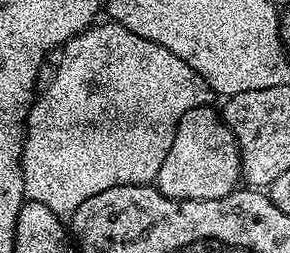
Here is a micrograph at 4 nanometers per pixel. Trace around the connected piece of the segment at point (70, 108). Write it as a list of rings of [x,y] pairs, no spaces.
[[[99,20],[82,30],[79,34],[74,34],[72,38],[62,47],[61,55],[63,59],[59,62],[59,67],[55,70],[55,75],[51,78],[51,83],[47,87],[42,87],[41,93],[32,101],[31,110],[27,113],[27,135],[23,138],[23,196],[28,202],[45,204],[53,216],[64,220],[70,220],[89,200],[89,196],[97,196],[97,192],[106,192],[108,188],[118,186],[146,186],[154,183],[155,178],[161,172],[161,164],[165,162],[165,152],[173,148],[173,136],[177,132],[177,124],[185,112],[192,110],[200,103],[207,104],[212,101],[213,91],[205,85],[203,78],[181,56],[173,56],[169,48],[161,48],[161,44],[153,44],[153,40],[145,40],[145,36],[137,36],[137,32],[129,32],[121,24],[110,20]]]

